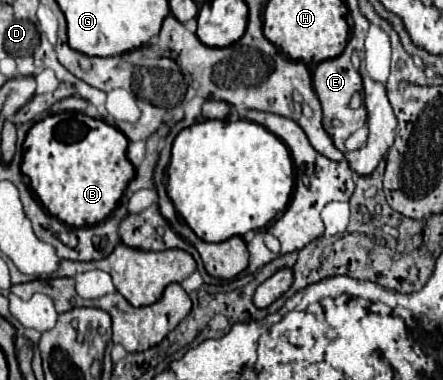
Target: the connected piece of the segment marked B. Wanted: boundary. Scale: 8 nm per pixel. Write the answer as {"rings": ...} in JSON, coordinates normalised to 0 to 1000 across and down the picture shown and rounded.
{"rings":[[[138,295],[138,300],[115,300],[84,321],[56,363],[56,400],[52,400],[52,426],[47,426],[47,453],[65,463],[65,484],[74,505],[84,511],[88,532],[97,547],[133,574],[138,584],[156,595],[210,595],[228,579],[237,579],[264,542],[269,521],[278,516],[282,489],[291,474],[305,463],[300,432],[287,421],[287,363],[273,342],[260,332],[246,332],[233,316],[201,311],[187,295]]]}

